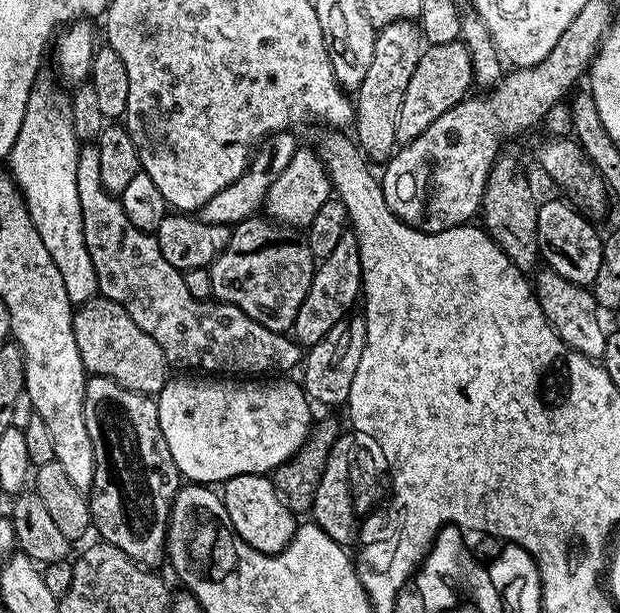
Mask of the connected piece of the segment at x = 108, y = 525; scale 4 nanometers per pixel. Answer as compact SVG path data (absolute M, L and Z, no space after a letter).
M90 376L85 385L85 429L89 429L89 441L93 441L95 472L93 473L93 485L89 492L89 502L91 504L91 521L94 530L96 532L99 530L98 538L109 545L117 545L117 549L121 549L121 553L125 553L133 562L138 563L140 567L144 569L158 568L158 563L164 562L165 559L167 519L171 515L171 506L181 486L181 476L177 465L173 461L173 453L169 453L169 445L165 445L165 433L161 433L158 402L150 395L142 395L117 385L117 381L113 381L109 377Z

